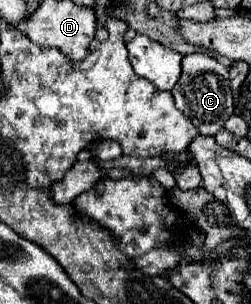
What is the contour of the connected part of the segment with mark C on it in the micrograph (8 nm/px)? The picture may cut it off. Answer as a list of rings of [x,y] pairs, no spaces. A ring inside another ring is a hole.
[[[191,53],[183,57],[183,73],[173,87],[175,105],[191,119],[201,135],[213,135],[223,129],[225,121],[233,115],[233,93],[229,87],[229,67],[211,57],[209,53]]]

